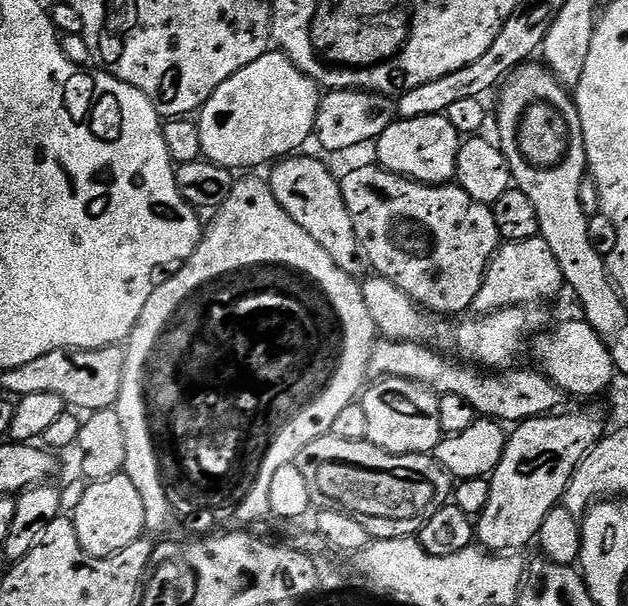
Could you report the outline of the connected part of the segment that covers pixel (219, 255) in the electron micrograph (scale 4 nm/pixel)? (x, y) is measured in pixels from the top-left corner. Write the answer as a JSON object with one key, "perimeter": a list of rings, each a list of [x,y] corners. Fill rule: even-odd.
{"perimeter":[[[245,174],[234,179],[231,194],[227,194],[227,202],[212,213],[213,221],[208,221],[195,254],[170,280],[162,280],[147,298],[147,306],[143,306],[143,314],[139,314],[139,322],[133,327],[127,343],[124,345],[125,365],[123,366],[123,386],[117,399],[115,409],[123,424],[126,439],[126,462],[124,475],[131,478],[135,490],[143,498],[145,511],[145,530],[151,534],[156,527],[164,523],[165,516],[173,516],[173,476],[177,476],[177,456],[181,456],[181,476],[185,476],[185,484],[189,484],[189,472],[193,472],[193,460],[197,464],[209,464],[205,472],[217,480],[217,476],[225,476],[225,472],[237,472],[237,468],[253,468],[253,496],[249,496],[249,508],[245,508],[245,516],[257,516],[264,521],[270,515],[271,481],[275,478],[278,464],[292,464],[296,461],[303,446],[311,446],[315,439],[328,435],[333,429],[335,418],[348,404],[354,403],[362,395],[369,376],[369,359],[371,350],[379,339],[375,322],[371,318],[371,310],[367,310],[367,302],[363,298],[363,290],[358,277],[339,270],[335,262],[331,262],[331,254],[279,206],[275,194],[271,190],[268,179],[257,177],[257,174]],[[165,484],[169,484],[169,504],[165,504]]]}

